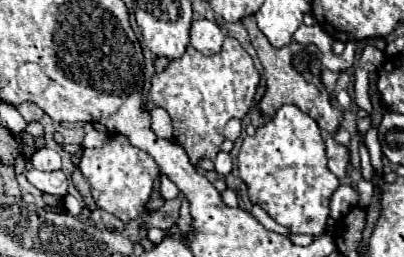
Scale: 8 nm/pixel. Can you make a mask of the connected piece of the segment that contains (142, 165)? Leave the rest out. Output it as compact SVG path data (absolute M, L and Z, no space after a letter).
M121 133L113 135L113 139L109 139L103 147L85 149L79 169L91 185L91 193L97 207L123 221L137 219L141 213L145 213L145 203L151 195L153 181L159 177L159 167L153 161L153 157L133 147L129 139Z

